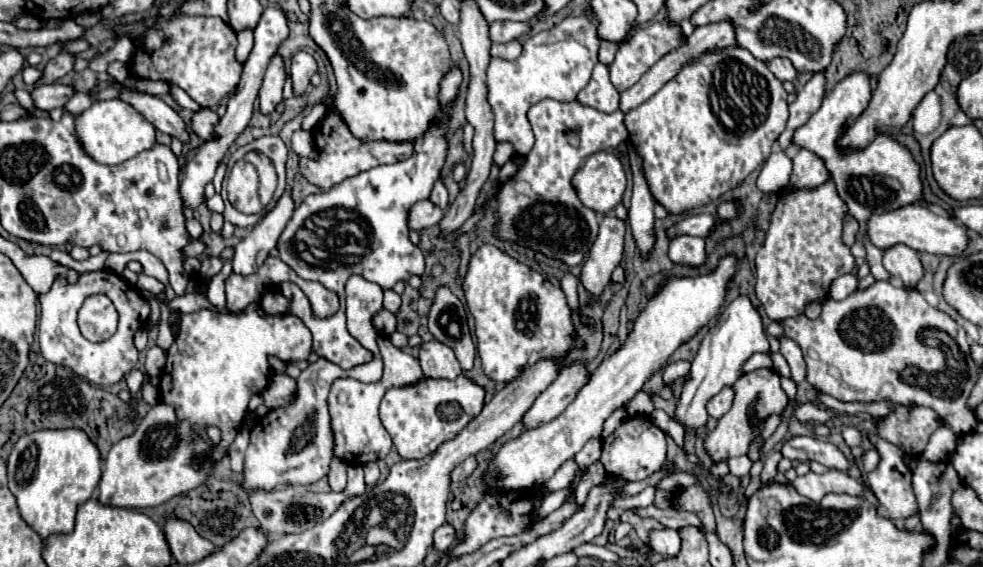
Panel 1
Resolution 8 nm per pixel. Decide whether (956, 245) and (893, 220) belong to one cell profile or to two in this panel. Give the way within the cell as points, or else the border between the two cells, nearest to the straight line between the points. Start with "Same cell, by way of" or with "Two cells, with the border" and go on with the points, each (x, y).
Same cell, by way of (927, 234)

